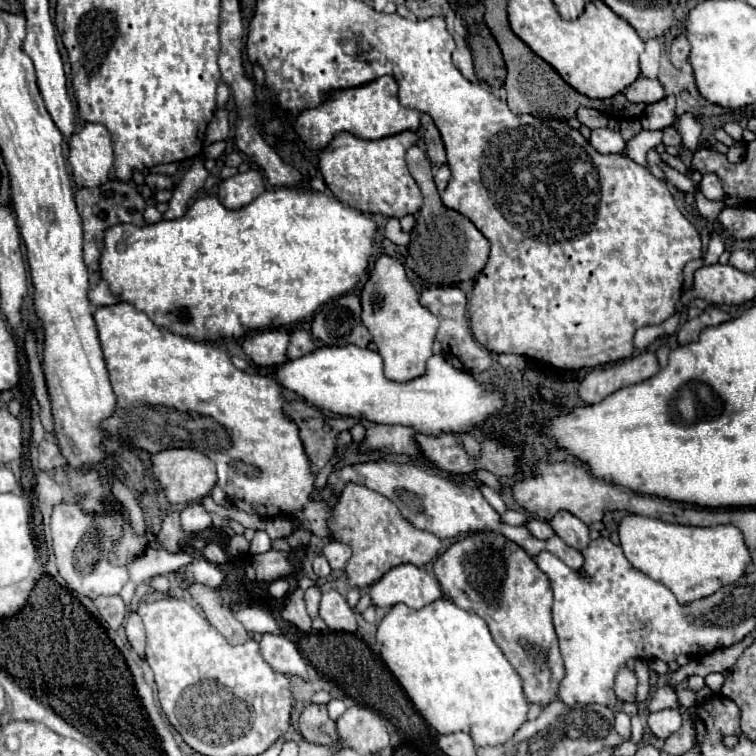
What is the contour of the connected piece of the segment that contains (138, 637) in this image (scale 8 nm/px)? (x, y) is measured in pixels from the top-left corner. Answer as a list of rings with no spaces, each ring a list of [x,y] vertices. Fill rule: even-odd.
[[[131,612],[127,616],[127,622],[125,622],[125,634],[127,634],[127,640],[129,644],[133,646],[133,650],[139,654],[139,658],[143,660],[145,658],[145,630],[143,630],[143,622],[139,618],[139,614]]]

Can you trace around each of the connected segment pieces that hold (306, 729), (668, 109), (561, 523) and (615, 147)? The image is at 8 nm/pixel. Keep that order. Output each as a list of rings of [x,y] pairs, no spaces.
[[[309,704],[305,706],[301,720],[299,720],[299,732],[307,742],[313,744],[335,744],[339,742],[335,722],[327,714],[325,704]]]
[[[665,96],[663,100],[649,104],[641,116],[645,130],[663,130],[675,122],[675,96]]]
[[[557,512],[553,518],[551,518],[551,528],[555,530],[555,534],[565,540],[569,546],[573,546],[575,550],[585,550],[591,542],[589,538],[589,528],[577,518],[573,516],[571,512]]]
[[[595,128],[589,142],[599,154],[619,154],[625,150],[625,140],[621,138],[621,134],[609,128]]]

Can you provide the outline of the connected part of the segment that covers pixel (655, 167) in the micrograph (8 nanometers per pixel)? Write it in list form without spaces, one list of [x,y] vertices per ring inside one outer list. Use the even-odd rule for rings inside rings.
[[[651,149],[647,153],[647,165],[650,172],[658,179],[662,181],[666,181],[665,174],[661,167],[659,166],[659,162],[661,162],[660,155],[656,152],[655,149]]]

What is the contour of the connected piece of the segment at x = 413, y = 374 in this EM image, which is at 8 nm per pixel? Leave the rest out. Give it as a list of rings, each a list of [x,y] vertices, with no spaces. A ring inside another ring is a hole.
[[[381,254],[369,272],[367,282],[361,288],[363,314],[361,320],[369,328],[373,342],[385,362],[385,376],[389,380],[405,382],[421,376],[425,372],[427,358],[433,354],[431,346],[437,332],[437,316],[433,316],[419,302],[419,294],[411,280],[407,278],[405,266],[399,258]]]

